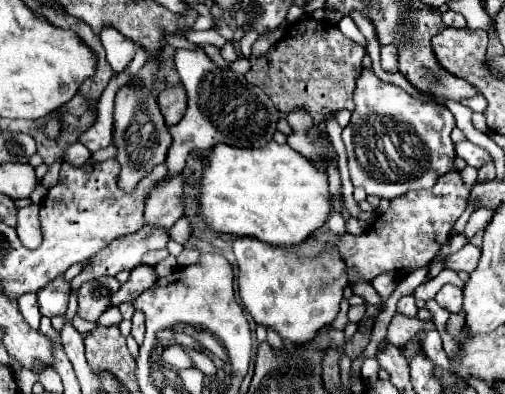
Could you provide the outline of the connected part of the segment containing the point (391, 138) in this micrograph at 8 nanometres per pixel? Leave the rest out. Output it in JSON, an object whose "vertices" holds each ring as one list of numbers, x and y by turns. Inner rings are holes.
{"vertices":[[363,68,361,76,357,78,353,102,355,110,351,114,351,122,343,130,343,142,349,158,349,174,353,186,363,188,367,194,375,194,385,200,395,200,407,190,431,188,439,176,453,170,451,164,455,158,455,150,449,134,455,128,455,119,445,106,427,104,413,98,399,86,377,78,371,68]]}

